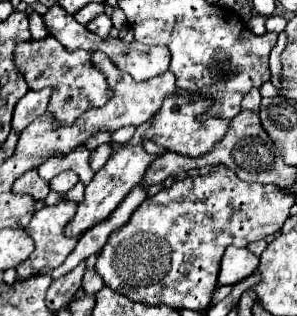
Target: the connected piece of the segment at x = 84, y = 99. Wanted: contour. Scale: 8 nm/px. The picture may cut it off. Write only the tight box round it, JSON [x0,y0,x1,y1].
[16,37,110,125]

